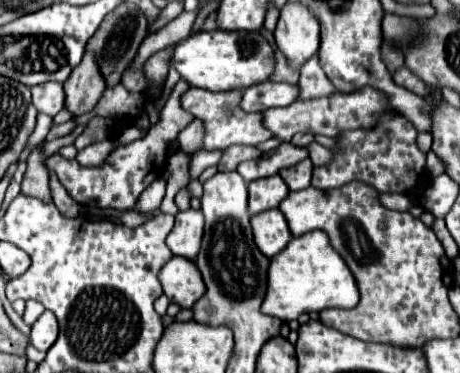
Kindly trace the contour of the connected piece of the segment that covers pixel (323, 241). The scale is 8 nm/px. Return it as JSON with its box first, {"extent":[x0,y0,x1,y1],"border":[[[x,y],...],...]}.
{"extent":[261,230,357,322],"border":[[[313,230],[293,238],[285,250],[271,258],[267,296],[261,306],[263,314],[291,322],[301,314],[321,312],[325,308],[355,308],[357,304],[357,280],[351,276],[349,266],[339,256],[339,252],[329,244],[329,236],[325,236],[325,232]]]}

